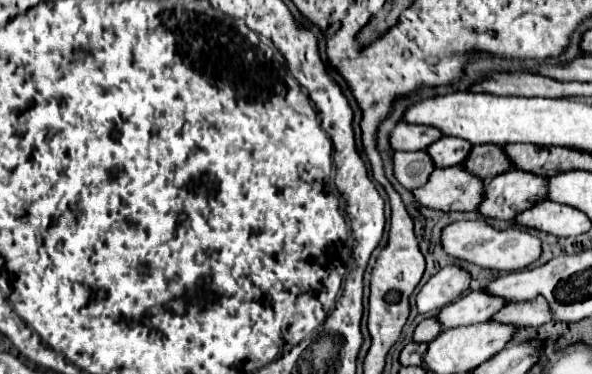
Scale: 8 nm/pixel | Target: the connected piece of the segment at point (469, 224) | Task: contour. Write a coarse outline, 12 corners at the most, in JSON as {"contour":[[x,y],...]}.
{"contour":[[484,219],[442,229],[448,255],[496,271],[526,269],[542,253],[524,229]]}

